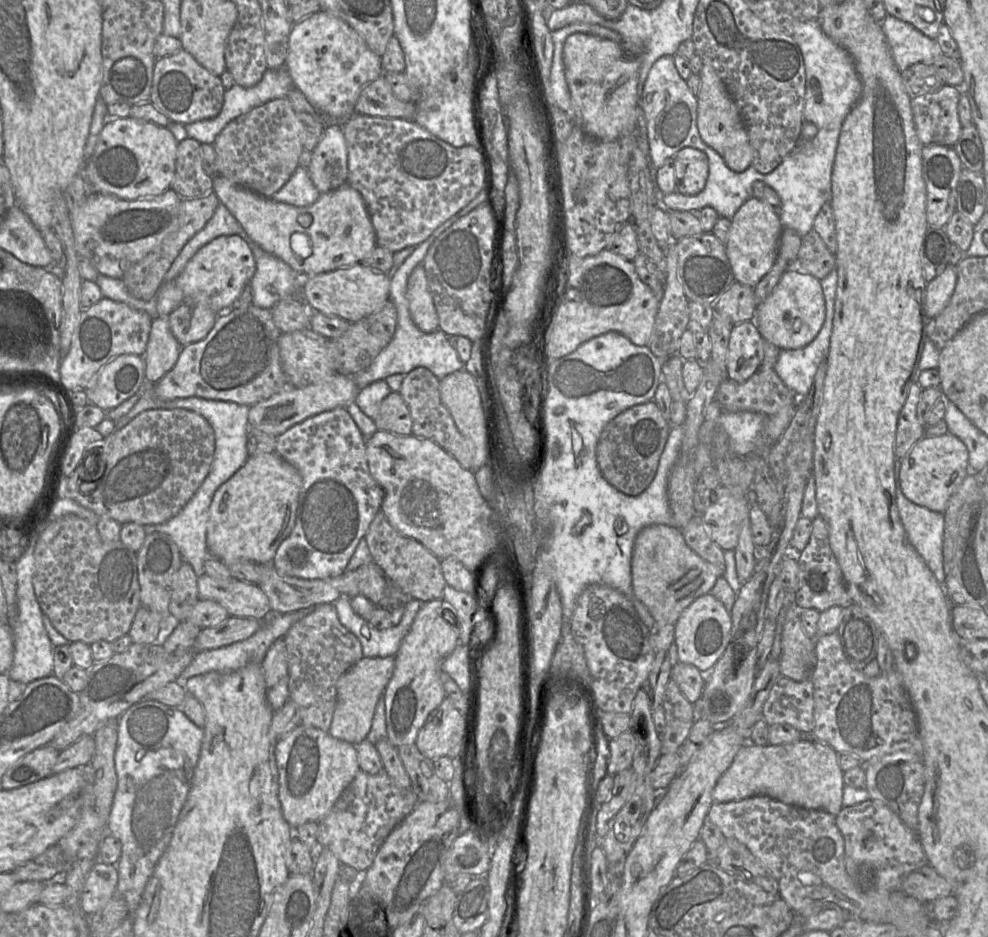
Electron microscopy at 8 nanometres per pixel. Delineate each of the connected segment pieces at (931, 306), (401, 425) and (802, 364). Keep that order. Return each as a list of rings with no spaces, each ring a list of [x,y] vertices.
[[[948,264],[946,269],[926,285],[925,314],[928,319],[940,314],[949,303],[957,282],[957,266]]]
[[[391,391],[381,402],[379,411],[374,417],[378,430],[398,435],[412,435],[412,418],[402,396]]]
[[[836,269],[832,270],[825,278],[820,280],[825,300],[825,320],[814,340],[803,348],[781,350],[774,366],[777,375],[797,397],[805,397],[809,393],[818,367],[822,362],[826,362],[833,327],[837,282],[838,274]]]

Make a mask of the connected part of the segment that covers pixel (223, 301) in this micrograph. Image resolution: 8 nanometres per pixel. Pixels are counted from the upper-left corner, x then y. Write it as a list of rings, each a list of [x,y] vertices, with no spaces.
[[[239,235],[219,236],[203,246],[187,263],[183,272],[174,280],[182,290],[185,300],[197,301],[207,306],[218,315],[229,310],[249,285],[256,271],[256,263],[252,250],[244,237]]]

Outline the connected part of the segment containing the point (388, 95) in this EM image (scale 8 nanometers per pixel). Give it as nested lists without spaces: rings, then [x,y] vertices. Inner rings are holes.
[[[382,75],[364,86],[355,111],[372,117],[413,120],[416,106],[415,103],[399,100]]]

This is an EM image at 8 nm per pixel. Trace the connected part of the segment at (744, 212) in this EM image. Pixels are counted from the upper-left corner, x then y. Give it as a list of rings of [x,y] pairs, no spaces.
[[[750,197],[731,219],[725,245],[735,281],[752,288],[770,271],[778,254],[782,232],[779,216],[762,200]]]

